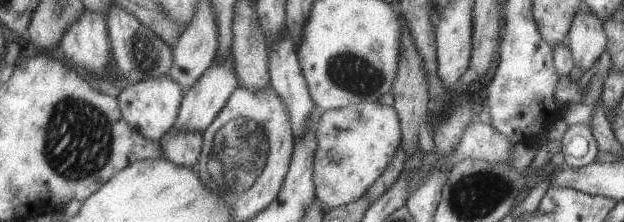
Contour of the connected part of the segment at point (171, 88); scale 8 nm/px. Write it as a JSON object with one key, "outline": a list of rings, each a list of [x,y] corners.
{"outline":[[[163,74],[157,78],[149,76],[123,88],[116,99],[121,116],[130,128],[137,130],[143,138],[159,141],[163,132],[167,132],[174,125],[183,92],[184,89],[169,74]]]}

